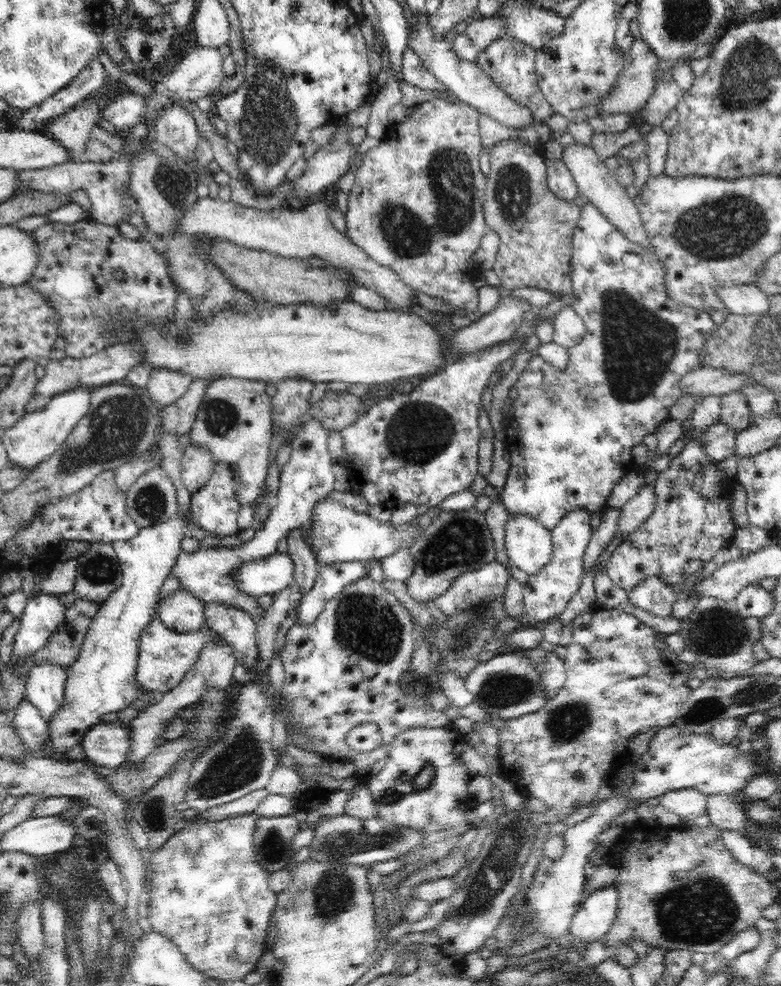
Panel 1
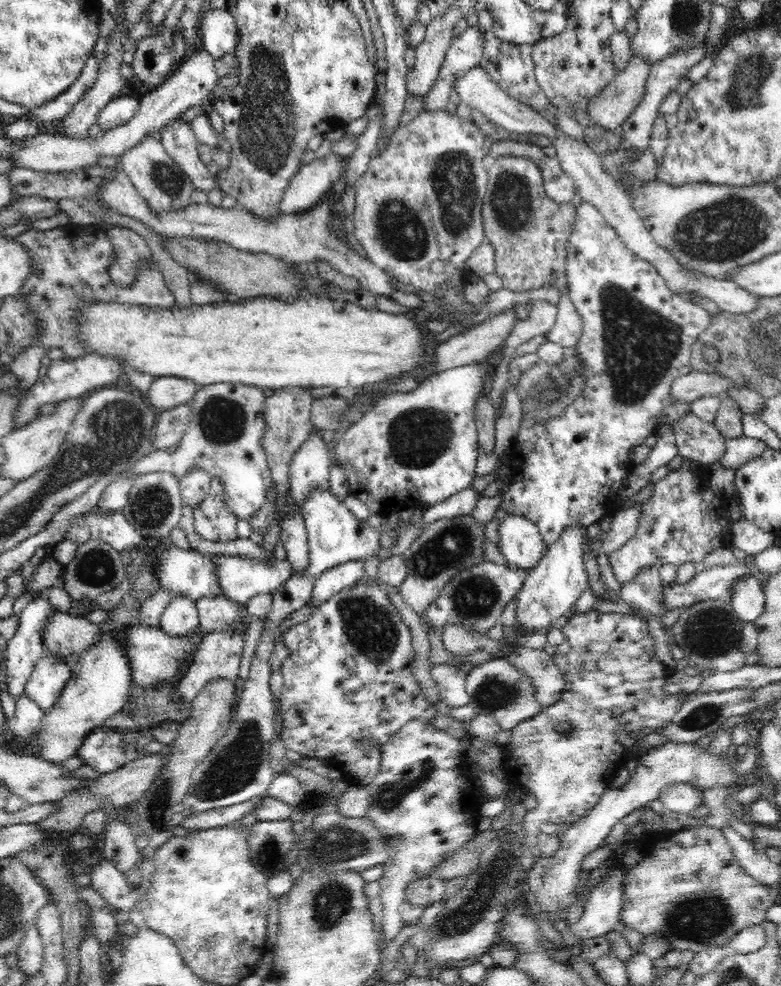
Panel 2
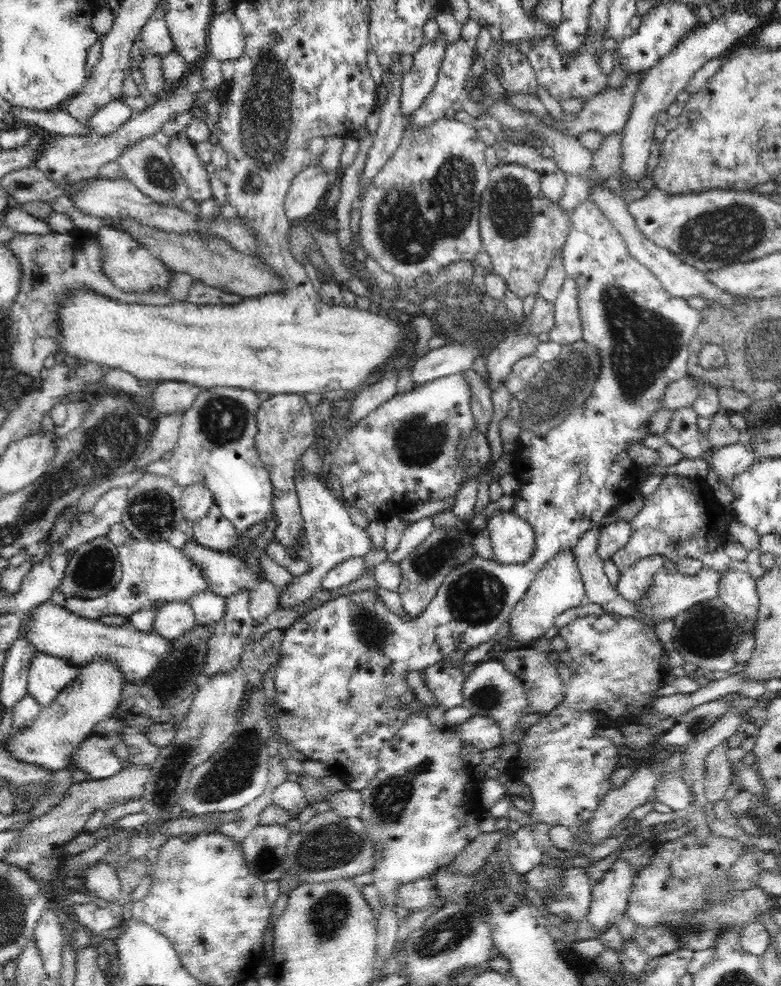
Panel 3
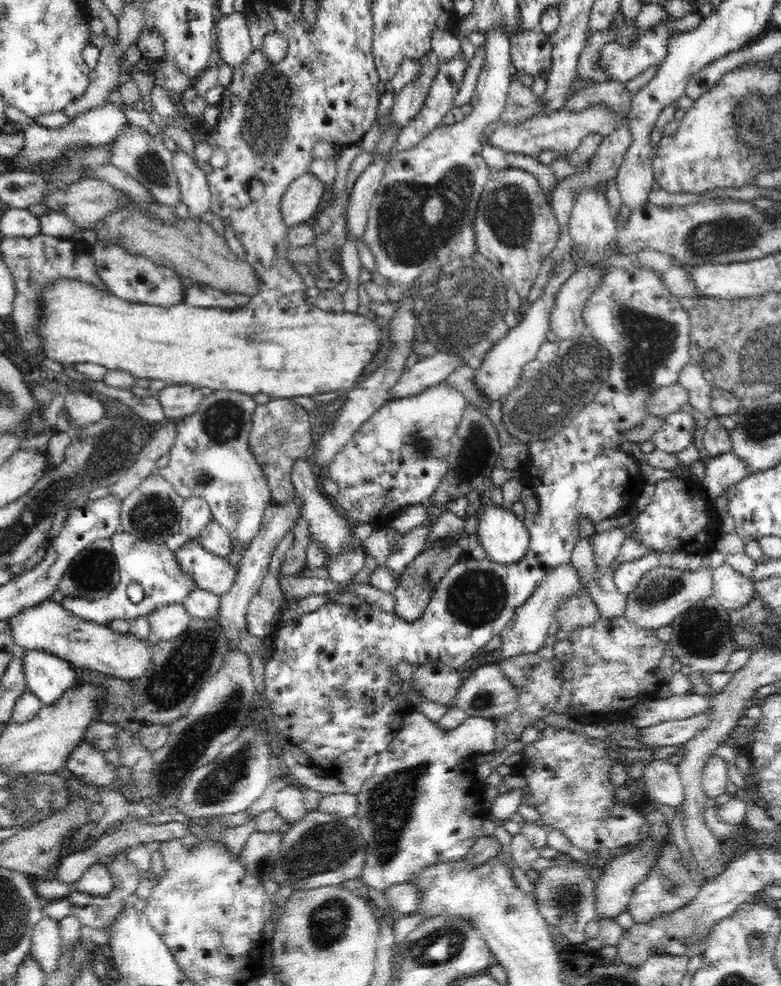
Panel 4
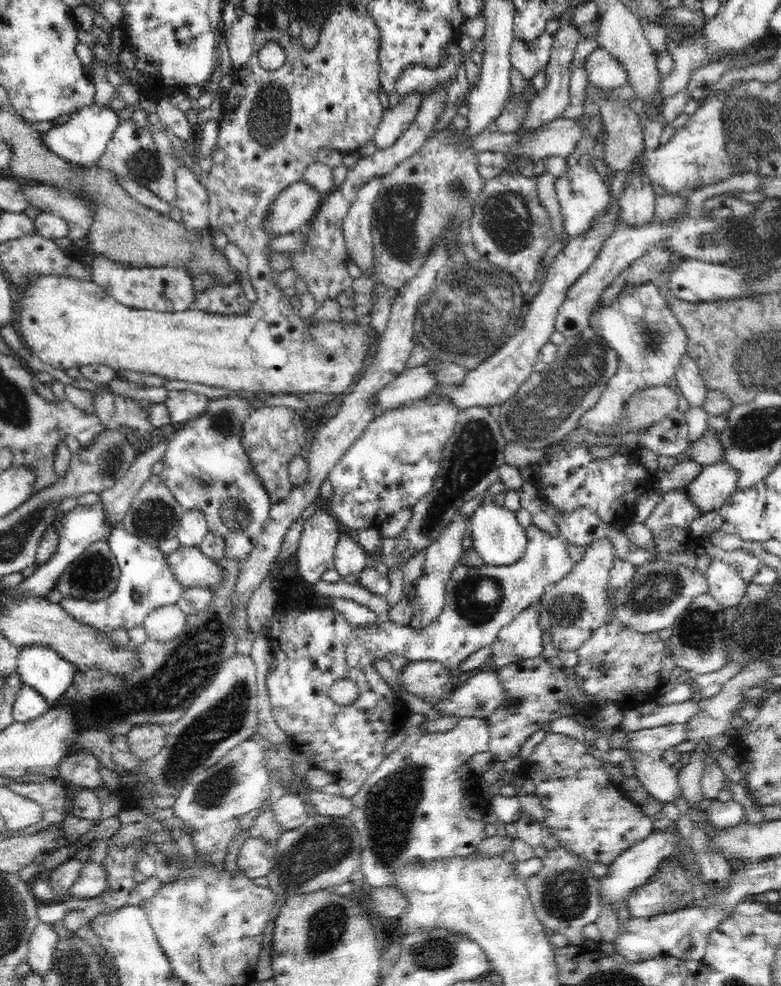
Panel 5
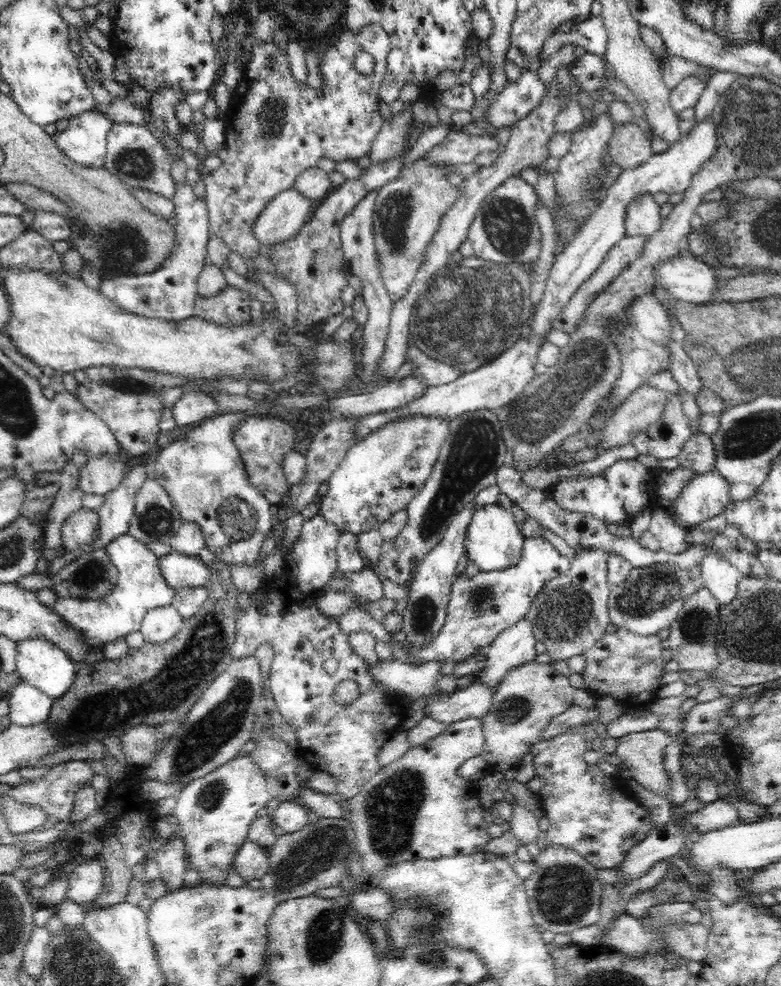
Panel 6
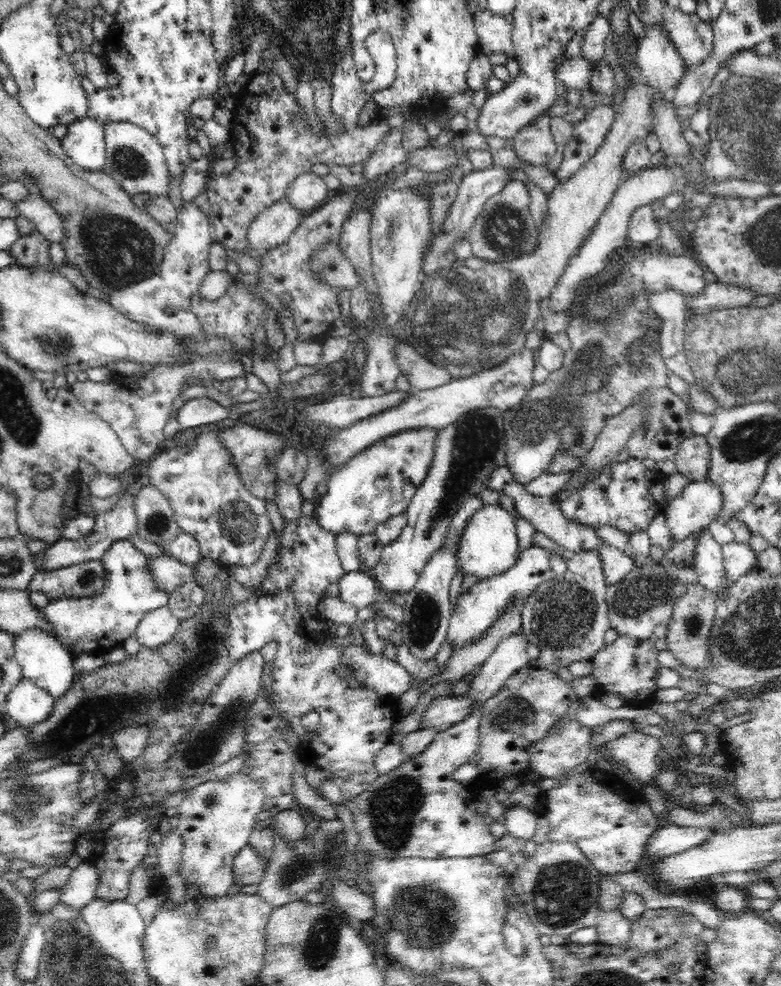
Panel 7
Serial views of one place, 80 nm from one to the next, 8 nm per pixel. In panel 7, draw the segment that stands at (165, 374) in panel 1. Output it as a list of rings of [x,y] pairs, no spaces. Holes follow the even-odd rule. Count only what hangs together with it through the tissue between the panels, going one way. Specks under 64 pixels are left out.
[[[192,398],[177,410],[177,421],[181,429],[196,428],[203,424],[216,424],[231,417],[230,410],[210,398]]]

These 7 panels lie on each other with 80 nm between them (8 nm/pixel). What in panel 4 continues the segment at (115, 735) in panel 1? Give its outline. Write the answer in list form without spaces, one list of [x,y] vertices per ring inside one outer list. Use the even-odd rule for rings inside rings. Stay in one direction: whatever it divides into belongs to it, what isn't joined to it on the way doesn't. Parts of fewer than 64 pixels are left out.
[[[85,740],[73,749],[63,771],[66,774],[72,773],[83,783],[99,787],[110,785],[121,772],[121,769],[114,767],[114,763],[106,761],[104,752]]]

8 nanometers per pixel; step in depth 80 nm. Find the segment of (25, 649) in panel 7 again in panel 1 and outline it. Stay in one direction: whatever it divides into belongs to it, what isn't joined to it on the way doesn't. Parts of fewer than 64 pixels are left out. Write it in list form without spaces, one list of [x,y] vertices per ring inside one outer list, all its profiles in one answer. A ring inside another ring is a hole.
[[[38,664],[31,668],[26,680],[26,698],[48,722],[64,702],[67,668],[59,664]]]

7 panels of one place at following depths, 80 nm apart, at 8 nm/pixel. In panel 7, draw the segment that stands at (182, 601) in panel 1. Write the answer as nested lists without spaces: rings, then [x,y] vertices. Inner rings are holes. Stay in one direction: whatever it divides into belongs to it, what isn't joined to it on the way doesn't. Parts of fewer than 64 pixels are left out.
[[[162,606],[148,612],[140,620],[134,637],[140,641],[142,647],[159,648],[178,632],[180,621],[168,606]]]

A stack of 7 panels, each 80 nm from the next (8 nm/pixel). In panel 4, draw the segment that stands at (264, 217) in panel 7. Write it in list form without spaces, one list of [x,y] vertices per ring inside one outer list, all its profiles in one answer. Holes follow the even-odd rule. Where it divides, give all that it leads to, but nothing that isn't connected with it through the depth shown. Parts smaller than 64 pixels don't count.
[[[310,172],[301,174],[291,182],[280,202],[282,219],[289,226],[310,222],[322,208],[328,189],[320,178]]]

